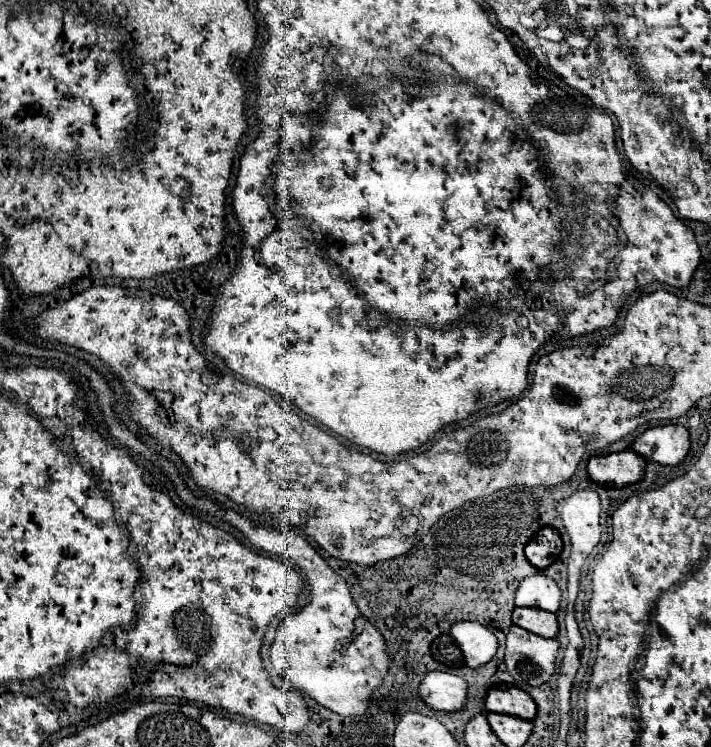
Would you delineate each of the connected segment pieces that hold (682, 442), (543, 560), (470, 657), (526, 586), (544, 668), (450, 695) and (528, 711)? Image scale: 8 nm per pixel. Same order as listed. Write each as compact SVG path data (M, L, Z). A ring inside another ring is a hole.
M655 426L643 432L631 448L647 460L665 466L675 466L687 456L691 448L691 436L685 426Z
M541 528L525 546L525 556L527 560L537 566L539 570L547 568L549 564L553 564L557 560L557 550L561 554L563 550L563 542L561 536L555 528Z
M455 622L451 626L451 636L459 644L465 664L469 668L483 666L497 652L497 638L479 622Z
M537 572L535 576L529 576L519 584L515 604L557 612L561 604L561 590L553 578L545 576L543 572Z
M511 626L505 646L505 664L517 684L541 686L555 676L557 638L541 638L521 626Z
M429 672L419 686L419 698L433 710L443 712L461 710L465 706L465 694L465 678L447 672Z
M491 688L487 694L487 702L485 702L487 712L501 712L501 714L511 714L511 716L519 716L525 720L533 720L537 714L537 706L533 702L533 698L521 690L521 688Z

